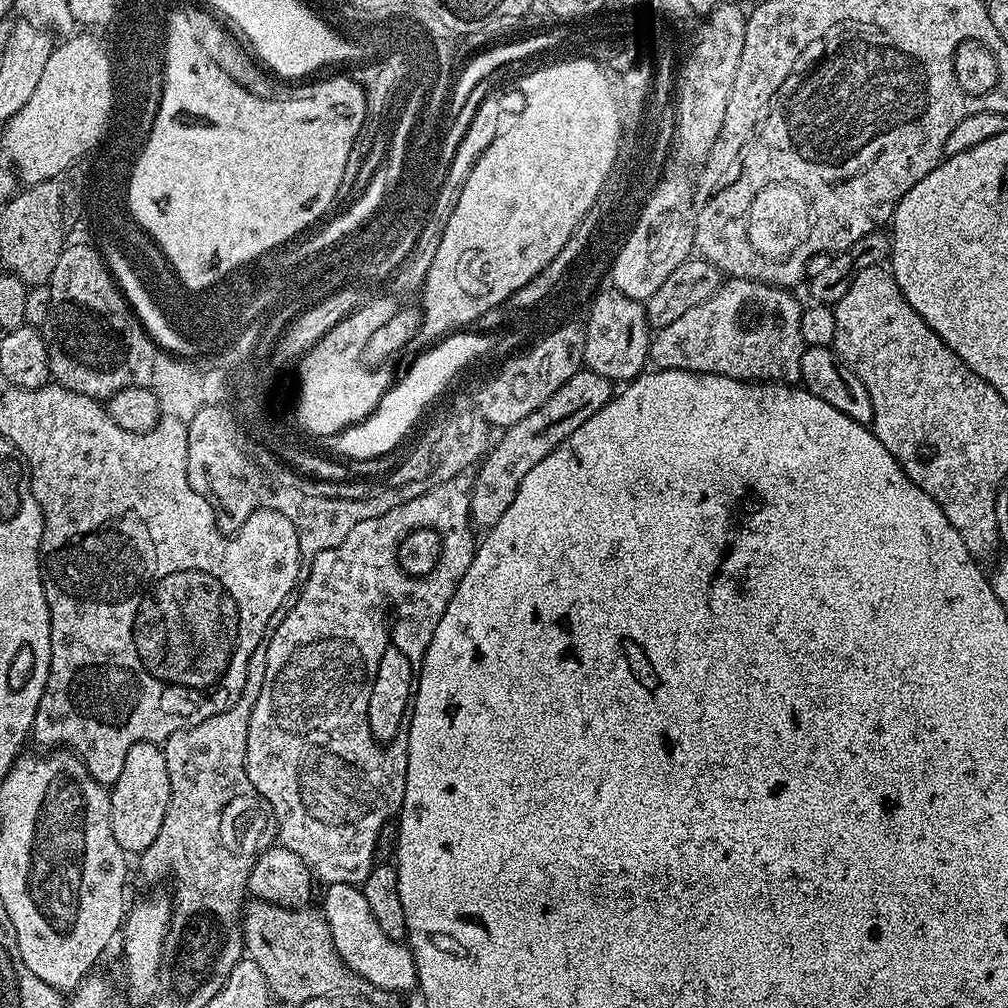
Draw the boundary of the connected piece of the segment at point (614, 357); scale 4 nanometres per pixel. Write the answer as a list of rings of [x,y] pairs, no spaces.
[[[615,290],[597,291],[584,329],[584,362],[587,371],[613,382],[631,382],[645,371],[650,360],[650,329],[645,305]]]

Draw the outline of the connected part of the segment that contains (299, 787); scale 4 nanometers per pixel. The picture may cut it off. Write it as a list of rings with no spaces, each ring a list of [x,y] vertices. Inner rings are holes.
[[[471,471],[455,474],[454,478],[434,486],[421,497],[414,498],[413,501],[396,506],[386,514],[379,515],[378,518],[366,518],[366,522],[358,522],[358,526],[354,526],[354,530],[350,530],[350,534],[346,534],[346,538],[342,538],[342,542],[338,546],[316,552],[313,555],[312,569],[309,572],[307,569],[302,580],[302,587],[295,597],[296,605],[292,609],[289,607],[279,617],[280,625],[278,625],[278,620],[267,637],[266,674],[262,682],[262,690],[258,694],[258,702],[254,702],[252,707],[248,737],[246,738],[246,770],[250,774],[250,782],[254,782],[258,794],[262,794],[264,801],[272,807],[279,843],[294,854],[298,854],[298,858],[302,858],[302,862],[306,862],[313,877],[317,881],[324,880],[325,885],[363,885],[364,879],[374,866],[372,855],[376,852],[376,839],[380,836],[380,827],[391,816],[393,819],[399,813],[400,805],[404,802],[406,766],[408,765],[408,731],[424,655],[430,646],[430,638],[434,638],[434,630],[438,626],[450,598],[454,598],[454,590],[458,590],[458,582],[462,582],[466,570],[470,570],[470,562],[474,562],[476,553],[478,540],[477,537],[472,537],[474,529],[470,518],[472,478]],[[419,528],[433,528],[439,534],[440,561],[437,562],[436,569],[430,574],[408,576],[401,570],[396,557],[398,546],[402,542],[402,538],[406,538],[406,534]]]

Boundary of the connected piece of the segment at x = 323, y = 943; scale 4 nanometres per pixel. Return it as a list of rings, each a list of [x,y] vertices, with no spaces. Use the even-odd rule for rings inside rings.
[[[252,898],[242,913],[242,927],[247,959],[258,962],[267,983],[274,982],[272,978],[302,978],[302,974],[306,974],[302,968],[330,968],[334,966],[332,958],[340,956],[338,950],[334,950],[323,911],[316,909],[315,912],[312,906],[283,908]]]

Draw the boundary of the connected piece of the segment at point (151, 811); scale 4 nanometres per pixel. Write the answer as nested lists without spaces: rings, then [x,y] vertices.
[[[138,742],[138,746],[130,746],[122,774],[118,774],[116,781],[110,785],[110,795],[110,826],[114,830],[114,842],[118,842],[126,854],[143,854],[154,838],[158,838],[158,830],[162,830],[162,818],[166,818],[172,797],[163,747],[150,742]]]

